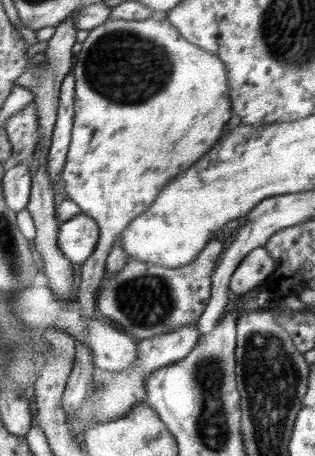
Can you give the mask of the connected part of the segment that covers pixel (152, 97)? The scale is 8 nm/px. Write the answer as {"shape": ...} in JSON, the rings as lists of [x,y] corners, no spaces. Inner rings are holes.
{"shape":[[[150,18],[142,21],[131,21],[122,19],[108,19],[106,22],[96,26],[96,28],[89,30],[88,37],[82,43],[82,51],[76,55],[76,62],[74,62],[74,69],[71,72],[75,77],[75,92],[74,92],[74,111],[73,111],[73,126],[71,132],[70,145],[68,145],[68,152],[66,155],[66,162],[62,171],[62,181],[64,182],[63,197],[75,202],[80,208],[80,211],[90,216],[96,221],[100,230],[100,237],[98,243],[94,247],[94,251],[90,257],[82,263],[82,272],[80,272],[80,287],[77,291],[76,306],[80,312],[82,321],[90,321],[92,316],[98,315],[97,308],[97,292],[100,288],[100,282],[106,273],[106,259],[108,253],[114,248],[114,242],[121,236],[130,221],[134,220],[142,212],[146,211],[158,190],[178,172],[186,170],[186,166],[192,166],[206,150],[210,150],[210,146],[222,136],[224,126],[231,118],[230,93],[228,93],[228,86],[226,81],[226,72],[222,62],[214,55],[201,50],[198,46],[188,42],[185,38],[180,36],[180,32],[168,22],[166,19]]]}

